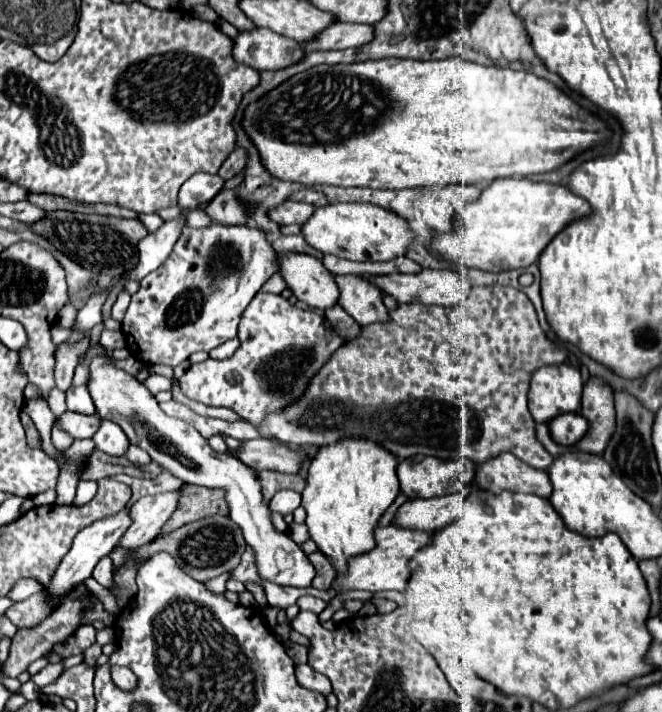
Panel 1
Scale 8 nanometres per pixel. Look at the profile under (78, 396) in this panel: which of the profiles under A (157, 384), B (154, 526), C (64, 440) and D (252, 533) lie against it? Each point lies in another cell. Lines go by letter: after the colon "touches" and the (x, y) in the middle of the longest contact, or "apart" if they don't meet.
A: apart
B: apart
C: apart
D: touches (91, 398)

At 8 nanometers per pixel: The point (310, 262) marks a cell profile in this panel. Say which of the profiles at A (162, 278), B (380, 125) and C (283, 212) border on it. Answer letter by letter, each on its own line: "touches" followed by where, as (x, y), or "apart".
A: touches (277, 263)
B: apart
C: apart

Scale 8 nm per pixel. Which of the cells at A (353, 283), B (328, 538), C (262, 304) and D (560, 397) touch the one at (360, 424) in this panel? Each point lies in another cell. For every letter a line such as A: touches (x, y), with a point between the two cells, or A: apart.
A: touches (379, 322)
B: touches (364, 439)
C: touches (304, 389)
D: touches (528, 387)

